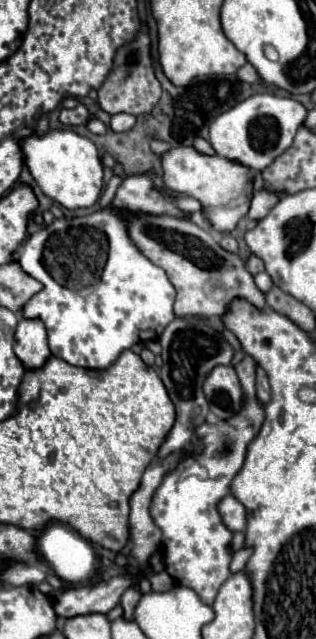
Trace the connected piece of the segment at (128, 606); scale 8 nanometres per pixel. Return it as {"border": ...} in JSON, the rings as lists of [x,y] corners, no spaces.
{"border":[[[131,586],[131,588],[127,588],[127,590],[123,592],[123,596],[121,596],[121,606],[123,606],[123,610],[125,610],[123,618],[131,618],[131,620],[133,620],[133,610],[135,610],[139,598],[141,598],[141,592],[139,592],[135,586]]]}

